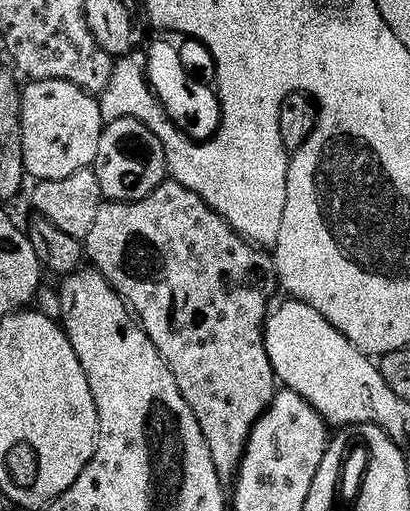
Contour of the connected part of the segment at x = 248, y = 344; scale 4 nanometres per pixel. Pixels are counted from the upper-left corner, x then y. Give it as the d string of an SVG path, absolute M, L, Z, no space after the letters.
M172 179L165 180L165 182L163 182L162 185L156 189L156 191L154 191L151 195L147 195L141 201L131 201L128 203L123 201L115 201L112 203L102 204L99 215L95 215L95 223L91 227L91 231L86 237L83 238L83 249L87 254L88 260L90 257L90 259L94 261L90 262L92 262L92 264L95 266L97 272L103 274L105 278L108 279L109 286L114 289L114 291L117 292L117 294L119 294L123 300L125 300L125 304L129 306L130 310L132 310L132 312L135 314L137 320L140 321L141 327L145 330L145 334L147 334L151 339L151 343L155 343L155 347L161 352L162 359L164 359L164 361L169 364L169 370L175 375L175 383L179 383L179 391L183 391L183 399L187 399L187 403L191 407L191 411L195 415L195 419L203 431L203 439L207 439L207 447L211 447L211 459L215 459L215 471L219 475L221 484L226 487L232 486L237 480L237 473L239 470L241 470L241 460L243 460L245 457L245 449L249 445L249 436L255 427L255 423L269 409L269 405L273 401L273 398L276 397L279 392L279 382L277 376L275 375L275 371L271 367L271 359L267 355L267 347L265 346L265 319L271 312L271 304L269 305L269 300L271 300L272 297L276 295L276 293L279 293L277 266L273 264L272 256L270 256L270 254L266 252L264 248L258 247L246 241L244 237L239 236L239 234L237 234L237 232L235 232L235 230L230 225L228 225L226 221L222 219L209 204L207 204L202 197L195 195L195 191L191 191L187 187L183 187L178 181L174 181Z

